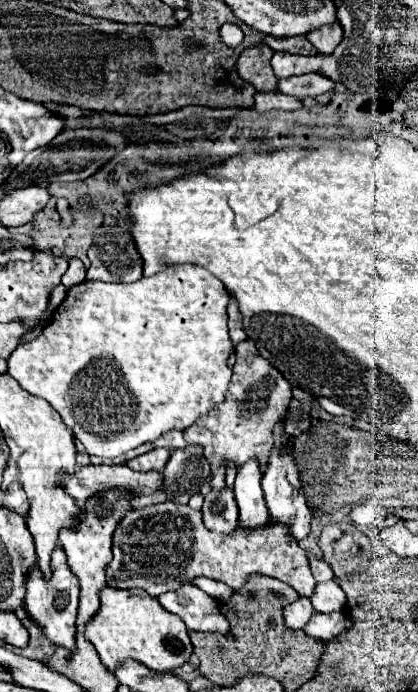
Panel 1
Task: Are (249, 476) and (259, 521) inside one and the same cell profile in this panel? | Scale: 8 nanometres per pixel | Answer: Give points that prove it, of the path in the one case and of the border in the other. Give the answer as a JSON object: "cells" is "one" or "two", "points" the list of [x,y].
{"cells":"one","points":[[252,514]]}

